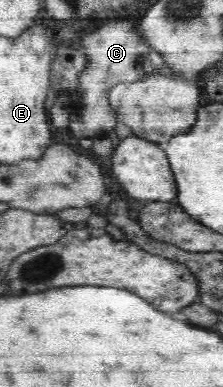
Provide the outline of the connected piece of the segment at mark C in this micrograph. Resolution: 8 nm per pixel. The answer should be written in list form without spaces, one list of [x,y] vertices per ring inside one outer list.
[[[127,18],[110,19],[103,26],[86,34],[80,46],[91,59],[91,66],[81,75],[81,92],[84,96],[84,113],[80,117],[74,116],[72,121],[68,121],[67,128],[74,137],[82,135],[94,135],[100,129],[108,132],[112,130],[117,122],[116,114],[109,105],[109,91],[116,83],[133,82],[134,80],[144,79],[155,71],[155,67],[150,62],[149,52],[151,47],[145,39],[141,38],[134,24]]]

